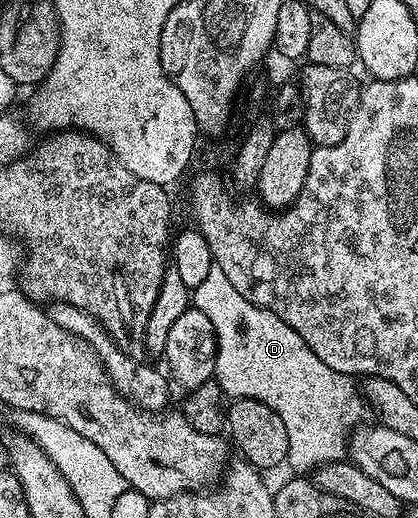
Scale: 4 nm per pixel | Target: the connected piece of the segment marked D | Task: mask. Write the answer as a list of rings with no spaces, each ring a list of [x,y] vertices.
[[[215,265],[208,269],[208,277],[204,277],[200,286],[193,288],[192,303],[197,311],[208,317],[208,321],[212,321],[214,339],[218,343],[218,352],[214,358],[214,379],[227,396],[234,399],[254,398],[279,415],[288,435],[289,466],[317,469],[323,463],[339,462],[347,454],[348,436],[362,419],[362,407],[364,411],[364,399],[355,380],[324,365],[324,361],[320,361],[320,357],[316,357],[316,353],[308,349],[300,333],[296,333],[280,317],[276,317],[276,313],[258,307],[251,299],[246,298],[236,286],[235,280],[226,276],[222,267]]]

